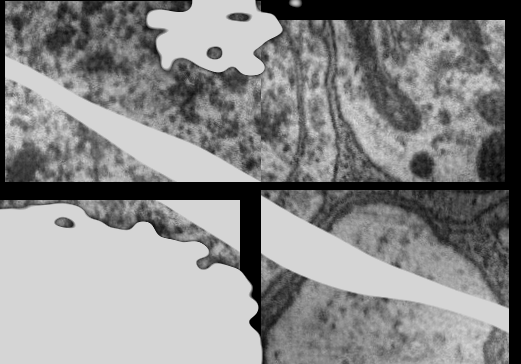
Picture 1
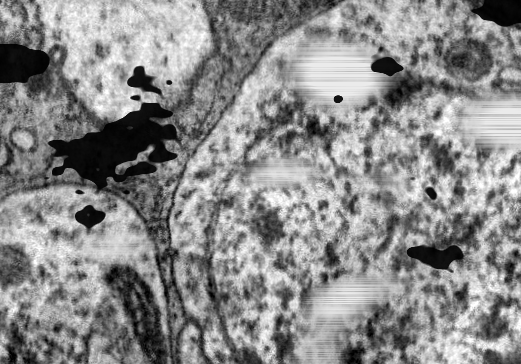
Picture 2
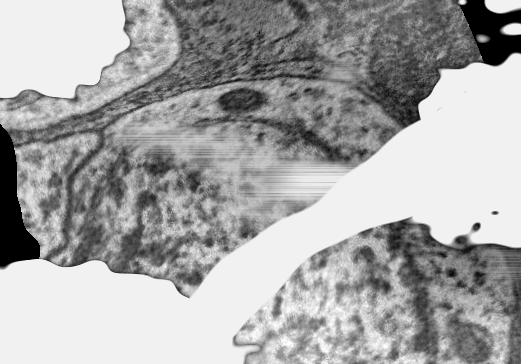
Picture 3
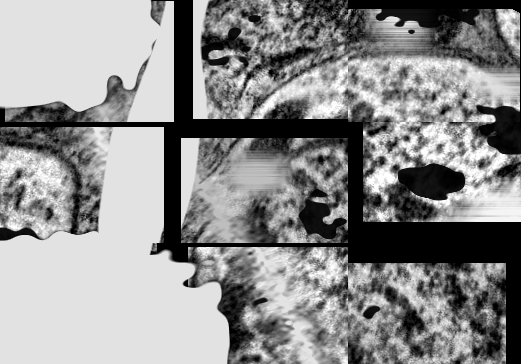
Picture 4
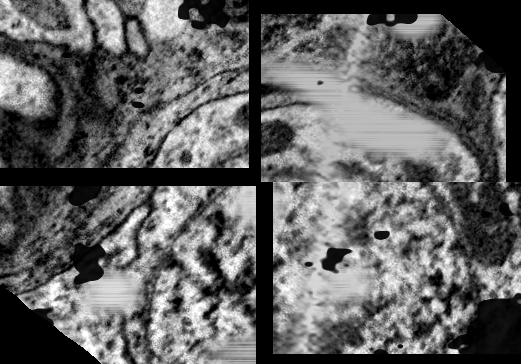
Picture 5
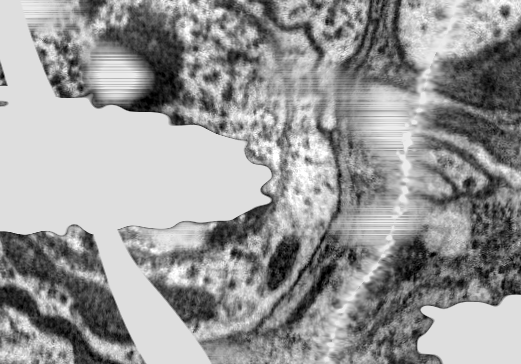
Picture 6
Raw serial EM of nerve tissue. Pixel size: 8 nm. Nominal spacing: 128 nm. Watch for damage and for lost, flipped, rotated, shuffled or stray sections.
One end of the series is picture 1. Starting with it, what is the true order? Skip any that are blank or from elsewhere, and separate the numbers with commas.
1, 2, 3, 4, 5, 6

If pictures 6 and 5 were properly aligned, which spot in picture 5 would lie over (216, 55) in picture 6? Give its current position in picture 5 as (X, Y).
(203, 326)

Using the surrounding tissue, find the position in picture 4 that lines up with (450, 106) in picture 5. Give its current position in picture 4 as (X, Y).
(442, 40)

